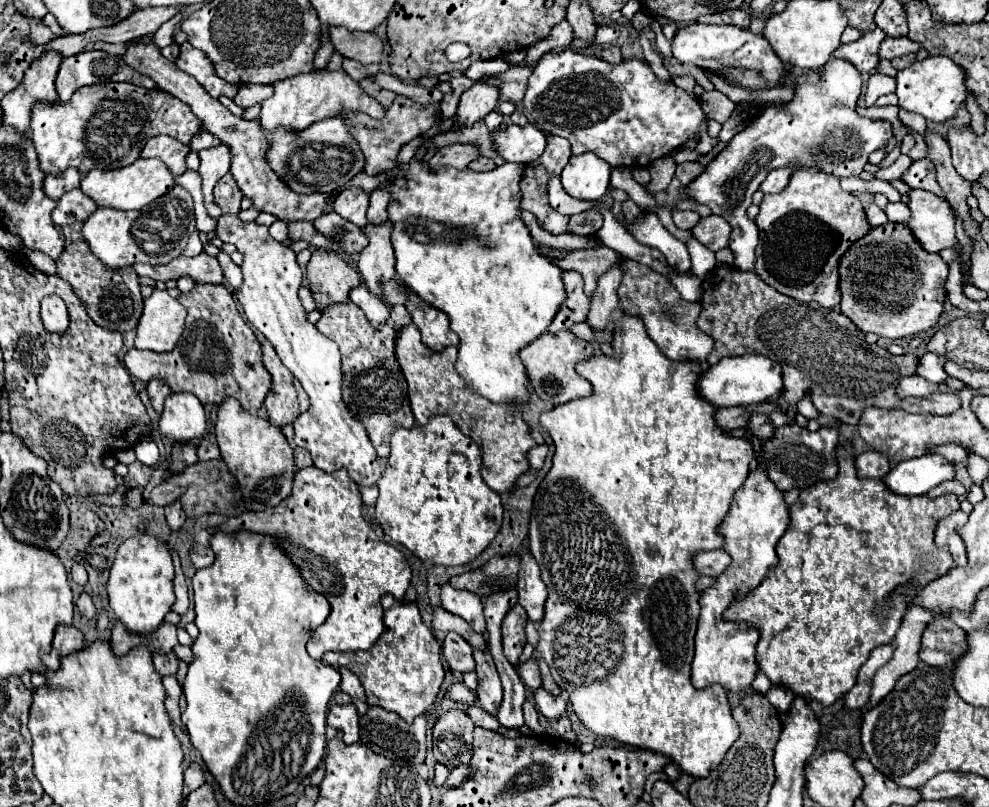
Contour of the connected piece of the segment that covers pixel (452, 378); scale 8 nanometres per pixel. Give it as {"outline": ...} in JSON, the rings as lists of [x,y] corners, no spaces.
{"outline":[[[414,324],[398,330],[396,358],[408,382],[408,398],[416,422],[422,426],[428,424],[432,416],[450,416],[456,426],[480,446],[484,482],[496,492],[506,492],[514,486],[516,478],[528,470],[526,454],[536,446],[536,442],[532,440],[528,426],[516,408],[494,404],[464,384],[454,370],[456,354],[456,346],[448,346],[442,352],[432,352],[422,344],[420,332]]]}

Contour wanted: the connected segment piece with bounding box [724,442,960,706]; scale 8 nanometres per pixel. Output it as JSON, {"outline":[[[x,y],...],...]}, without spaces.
{"outline":[[[846,442],[842,448],[838,448],[838,476],[836,480],[830,480],[830,482],[818,482],[814,484],[812,488],[806,488],[802,490],[800,494],[800,500],[796,504],[790,506],[790,526],[786,530],[786,536],[778,542],[776,550],[778,550],[778,564],[774,570],[768,572],[768,576],[756,586],[756,590],[750,590],[750,594],[742,600],[738,600],[736,604],[732,604],[728,608],[728,612],[724,614],[724,620],[732,620],[732,622],[748,622],[752,624],[758,632],[760,632],[760,640],[758,640],[758,646],[756,646],[756,662],[758,662],[758,668],[760,672],[774,684],[774,686],[784,686],[788,690],[794,692],[794,696],[800,696],[808,702],[816,700],[820,702],[822,706],[832,706],[838,698],[842,698],[854,684],[856,684],[856,676],[858,676],[858,670],[860,666],[868,660],[870,652],[882,644],[888,644],[892,642],[892,638],[896,636],[897,630],[900,627],[901,620],[907,611],[910,598],[894,598],[894,610],[896,612],[882,612],[882,604],[884,604],[884,598],[888,592],[894,592],[896,586],[902,586],[902,584],[908,584],[912,580],[918,580],[918,582],[926,582],[924,574],[920,572],[934,572],[934,578],[946,574],[952,566],[954,566],[954,560],[952,556],[948,556],[946,550],[940,550],[936,544],[934,544],[934,530],[936,530],[936,524],[940,518],[944,516],[950,516],[954,510],[960,510],[960,502],[954,494],[946,494],[946,496],[940,496],[936,500],[930,500],[926,496],[896,496],[894,492],[888,492],[888,488],[884,488],[884,482],[882,480],[860,480],[856,476],[856,468],[854,468],[854,454],[852,454],[852,444]]]}

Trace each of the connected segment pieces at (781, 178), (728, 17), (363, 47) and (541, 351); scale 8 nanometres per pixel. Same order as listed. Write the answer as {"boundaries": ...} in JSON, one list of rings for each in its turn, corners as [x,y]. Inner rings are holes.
{"boundaries":[[[[790,164],[790,166],[784,166],[784,168],[774,168],[774,170],[766,176],[766,180],[760,184],[760,190],[762,190],[764,194],[766,194],[766,192],[780,192],[780,190],[784,190],[786,184],[788,184],[788,180],[790,180],[792,170],[794,170],[792,164]]],[[[726,10],[726,12],[716,12],[708,16],[700,16],[698,22],[706,24],[732,24],[738,28],[748,28],[750,26],[750,14],[746,10]]],[[[328,28],[328,38],[334,50],[344,58],[356,60],[360,64],[378,64],[382,60],[384,42],[376,34],[352,34],[346,28]]],[[[560,330],[560,332],[554,332],[554,334],[552,332],[544,332],[540,338],[532,340],[528,346],[524,346],[520,350],[520,358],[522,358],[522,364],[528,370],[532,390],[544,402],[550,402],[554,406],[570,402],[570,400],[580,398],[580,396],[590,396],[592,394],[590,382],[586,382],[576,372],[576,364],[584,362],[584,360],[588,360],[592,356],[594,356],[594,346],[590,342],[578,338],[570,330]]]]}

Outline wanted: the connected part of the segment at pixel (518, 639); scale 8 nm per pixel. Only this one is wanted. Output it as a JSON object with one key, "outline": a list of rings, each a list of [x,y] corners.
{"outline":[[[516,604],[504,618],[502,622],[502,646],[504,646],[504,656],[512,666],[518,666],[522,648],[526,644],[524,636],[524,624],[528,616],[520,604]]]}

